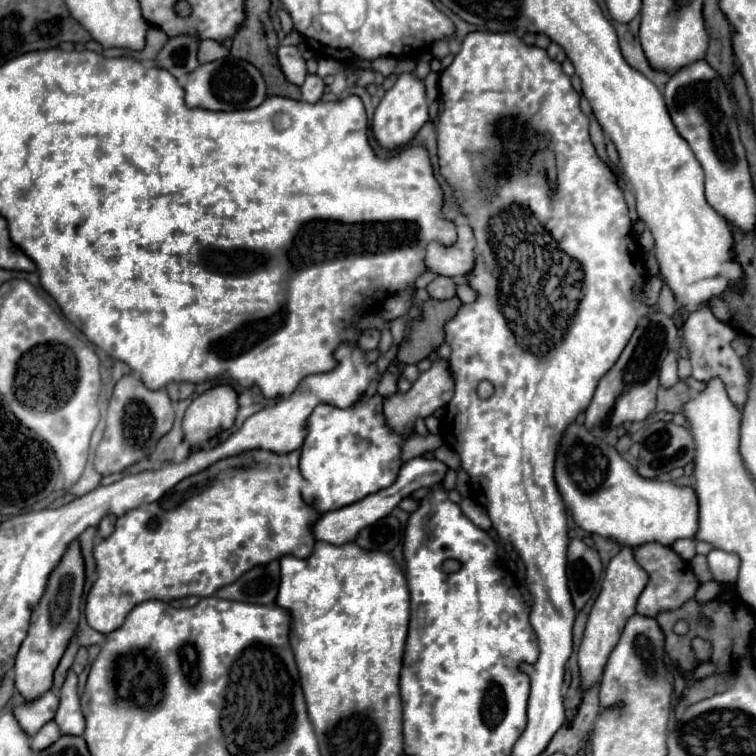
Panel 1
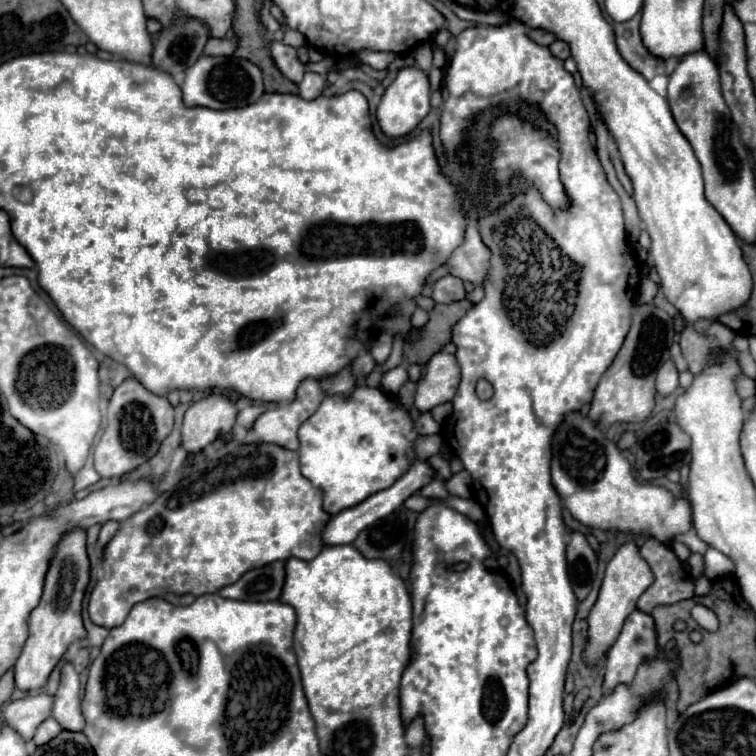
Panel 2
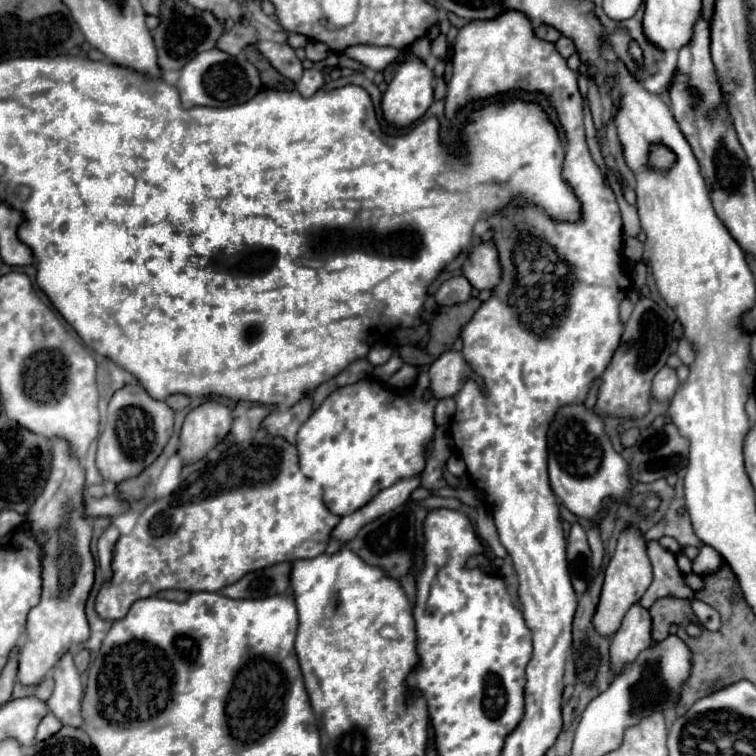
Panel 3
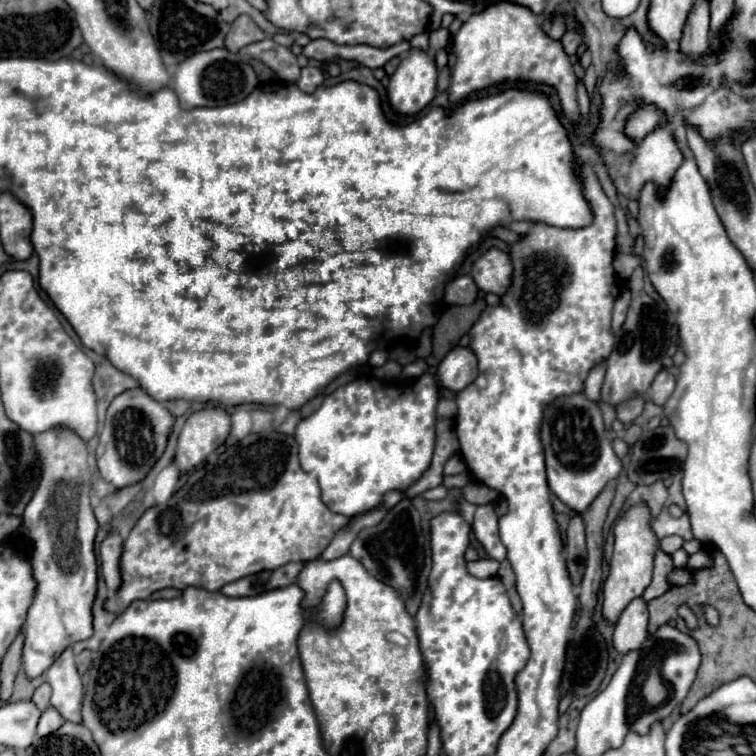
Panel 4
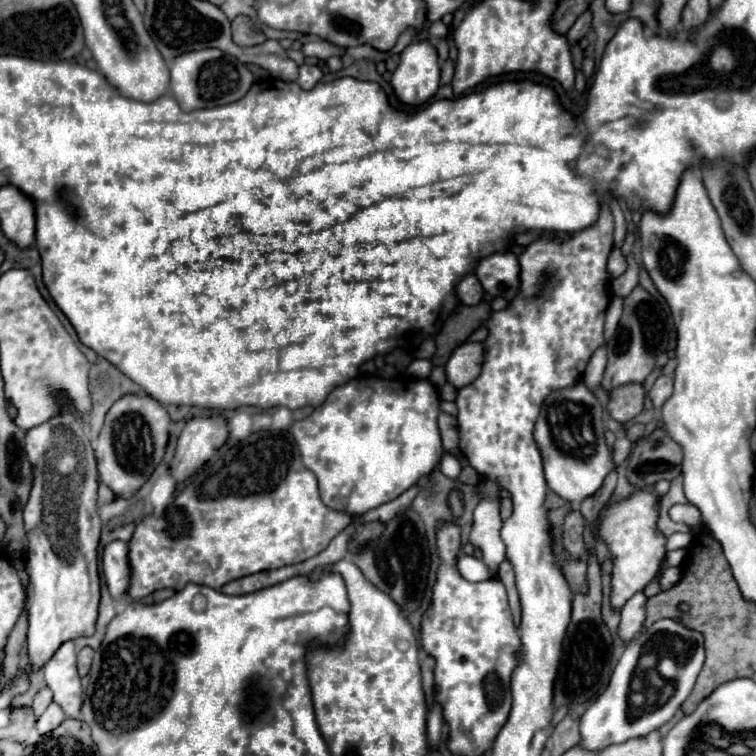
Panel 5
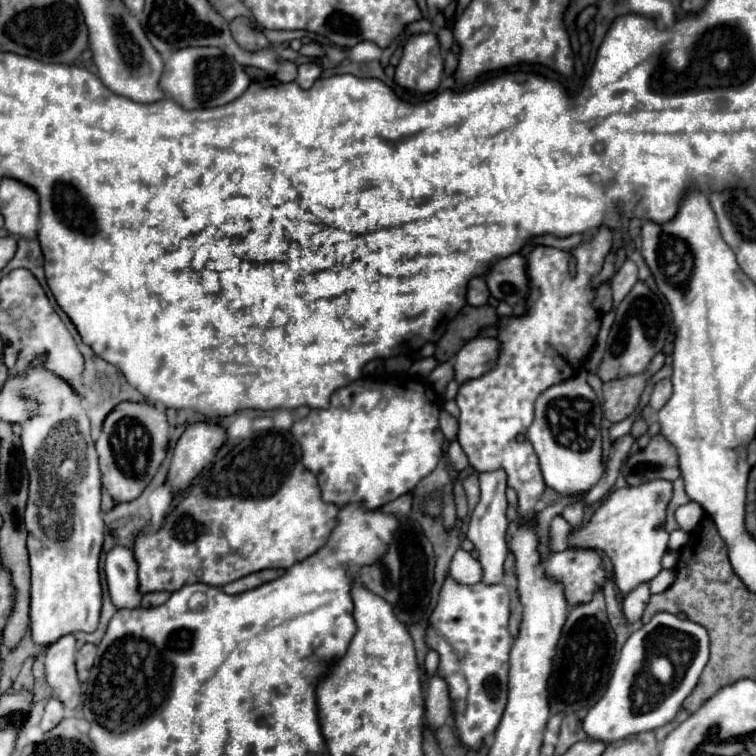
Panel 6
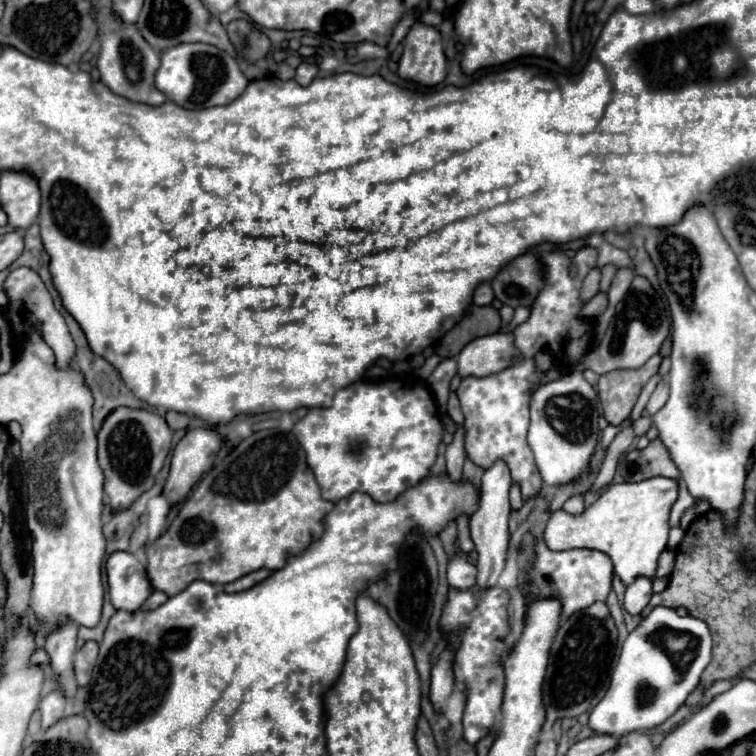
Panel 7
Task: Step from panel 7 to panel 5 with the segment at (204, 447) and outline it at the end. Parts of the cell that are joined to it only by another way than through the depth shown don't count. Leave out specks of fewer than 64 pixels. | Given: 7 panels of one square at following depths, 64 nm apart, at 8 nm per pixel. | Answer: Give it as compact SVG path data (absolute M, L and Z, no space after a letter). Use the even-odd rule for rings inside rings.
M222 416L192 418L186 422L176 454L170 464L170 472L176 482L188 480L198 468L202 468L212 454L226 442L228 422Z

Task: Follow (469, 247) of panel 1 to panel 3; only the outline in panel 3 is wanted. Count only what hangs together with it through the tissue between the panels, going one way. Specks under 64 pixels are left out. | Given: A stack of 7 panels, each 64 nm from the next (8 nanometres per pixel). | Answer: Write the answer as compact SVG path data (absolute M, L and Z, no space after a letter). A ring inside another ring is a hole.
M478 244L464 262L464 276L476 290L494 290L502 278L502 268L494 244Z

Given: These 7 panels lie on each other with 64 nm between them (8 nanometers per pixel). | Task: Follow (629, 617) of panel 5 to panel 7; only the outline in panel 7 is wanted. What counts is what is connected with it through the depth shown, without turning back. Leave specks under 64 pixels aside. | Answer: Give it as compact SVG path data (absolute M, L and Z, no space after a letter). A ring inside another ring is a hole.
M638 576L632 584L626 586L626 594L624 594L624 608L630 614L640 614L650 598L652 598L652 578L648 576Z

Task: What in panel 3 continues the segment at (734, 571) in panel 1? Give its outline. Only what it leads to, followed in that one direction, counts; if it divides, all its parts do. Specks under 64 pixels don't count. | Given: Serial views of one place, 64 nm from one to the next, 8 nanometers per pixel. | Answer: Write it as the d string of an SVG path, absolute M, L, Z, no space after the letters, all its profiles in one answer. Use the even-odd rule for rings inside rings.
M702 546L698 556L692 560L692 572L704 576L704 572L716 572L720 564L722 564L722 556L712 546Z

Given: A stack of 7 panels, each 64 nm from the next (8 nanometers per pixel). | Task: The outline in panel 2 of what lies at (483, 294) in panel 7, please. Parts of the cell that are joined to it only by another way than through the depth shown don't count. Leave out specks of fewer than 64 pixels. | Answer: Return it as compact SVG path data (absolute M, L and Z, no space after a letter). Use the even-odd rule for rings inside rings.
M444 276L444 278L440 278L440 280L434 284L432 298L434 298L438 304L450 304L450 302L462 300L462 298L466 298L464 282L462 282L460 278L456 278L456 276Z

